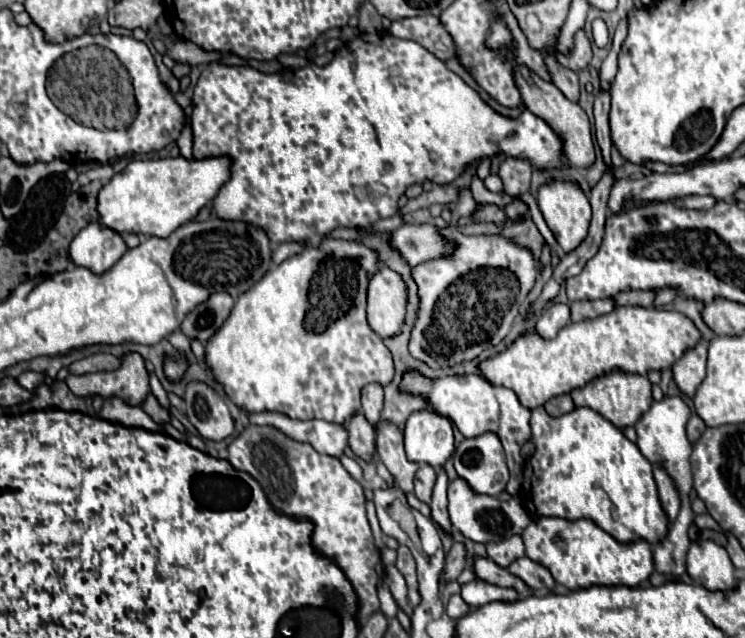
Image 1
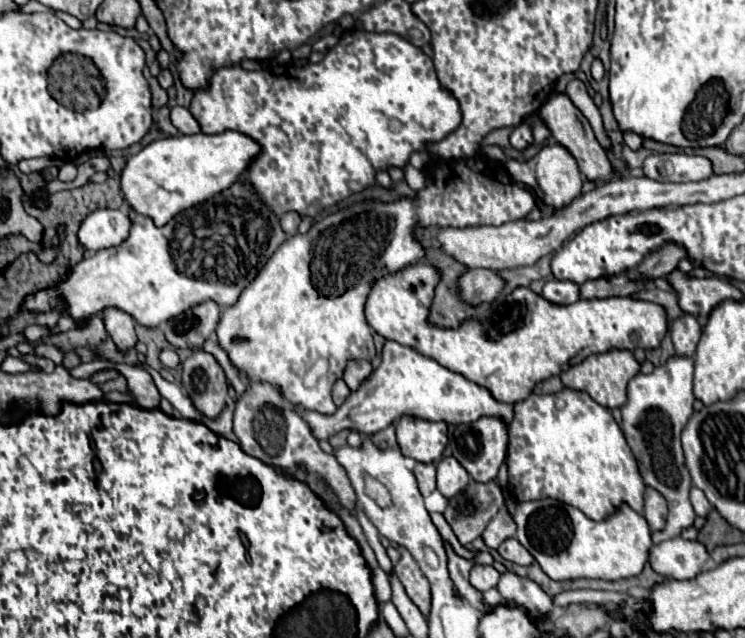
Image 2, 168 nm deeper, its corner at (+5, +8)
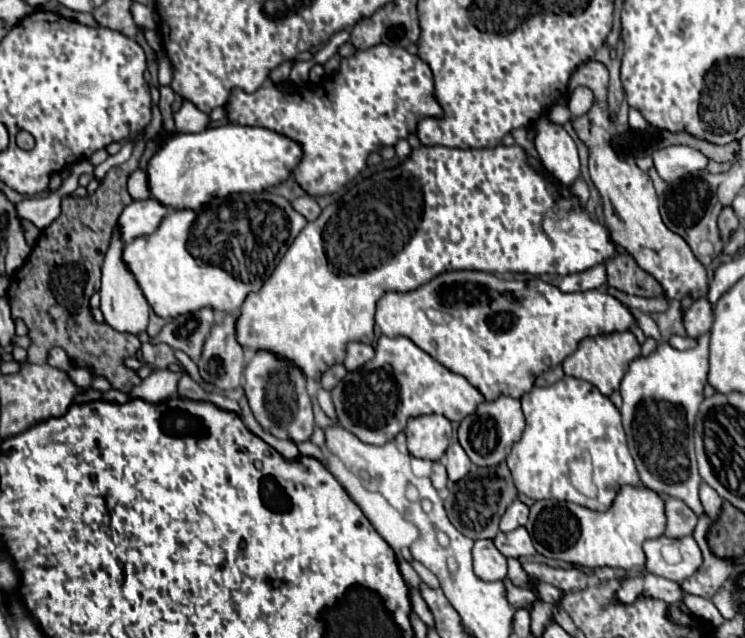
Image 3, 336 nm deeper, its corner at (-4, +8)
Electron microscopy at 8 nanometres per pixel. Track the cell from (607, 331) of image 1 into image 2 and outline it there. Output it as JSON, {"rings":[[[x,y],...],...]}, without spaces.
{"rings":[[[424,262],[408,264],[394,274],[386,274],[378,278],[372,284],[366,300],[368,324],[380,336],[400,342],[404,346],[416,348],[418,352],[438,360],[442,366],[450,368],[452,372],[458,372],[464,378],[488,388],[496,400],[508,402],[508,404],[526,400],[538,382],[548,380],[552,376],[560,376],[570,366],[576,366],[578,362],[586,360],[590,354],[602,354],[610,350],[634,352],[636,348],[654,350],[654,348],[660,348],[660,342],[668,332],[666,308],[654,302],[644,302],[628,296],[628,298],[604,298],[604,300],[578,300],[570,306],[554,306],[546,302],[542,296],[534,294],[530,288],[516,288],[506,298],[506,304],[498,310],[498,314],[488,324],[464,322],[458,330],[440,330],[426,324],[428,304],[432,300],[436,282],[438,278],[434,268]]]}

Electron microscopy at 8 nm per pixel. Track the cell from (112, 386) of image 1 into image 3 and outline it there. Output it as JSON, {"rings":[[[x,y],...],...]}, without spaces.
{"rings":[[[119,228],[113,230],[113,236],[111,236],[111,244],[105,252],[105,262],[103,262],[103,276],[101,276],[101,312],[105,316],[105,322],[119,330],[119,332],[129,332],[129,334],[139,334],[147,328],[147,320],[149,320],[149,304],[137,284],[137,278],[135,274],[131,272],[131,268],[125,264],[123,260],[123,238],[121,238],[121,232]]]}

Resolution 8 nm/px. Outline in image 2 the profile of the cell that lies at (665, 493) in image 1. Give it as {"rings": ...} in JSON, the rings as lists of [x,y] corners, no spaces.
{"rings":[[[646,488],[646,498],[644,498],[644,518],[648,520],[648,524],[654,530],[662,530],[664,522],[666,522],[666,514],[668,514],[668,506],[666,506],[666,498],[654,490],[654,488]]]}

